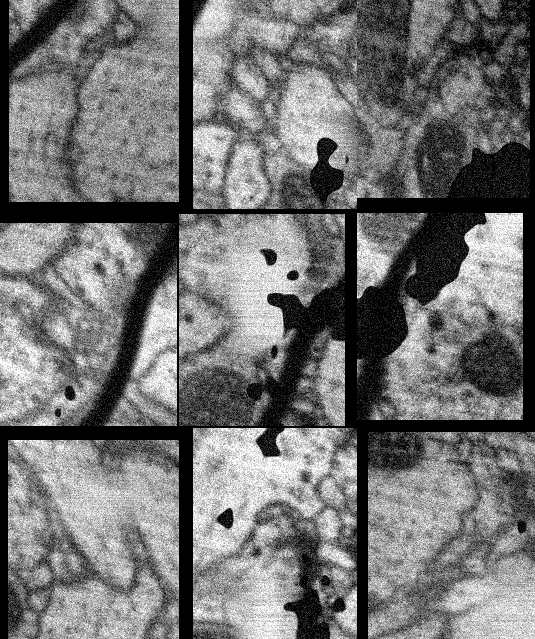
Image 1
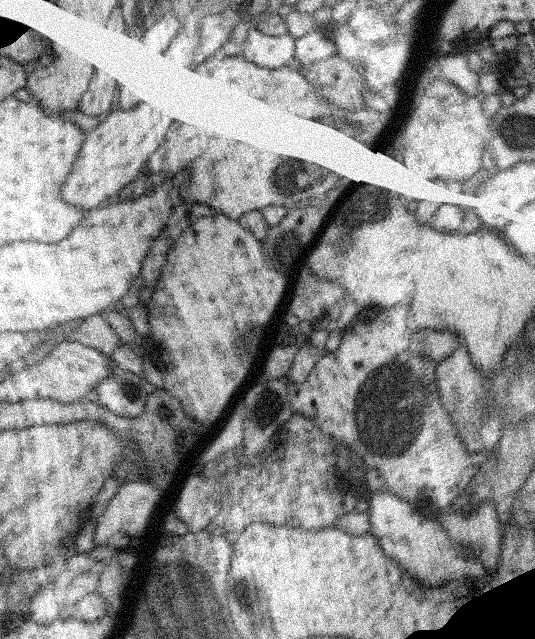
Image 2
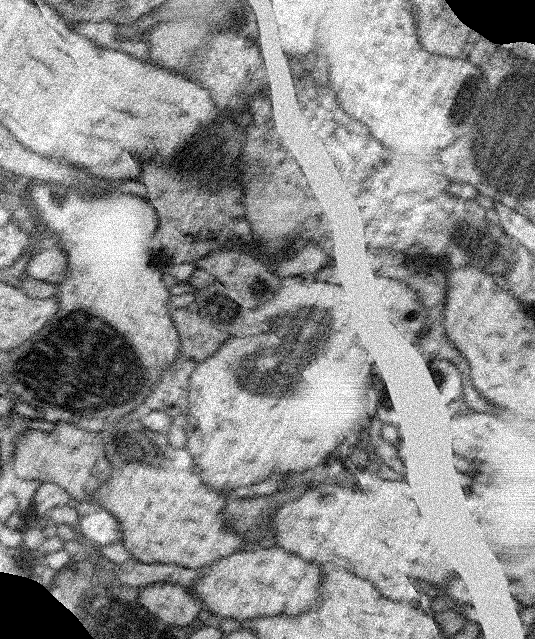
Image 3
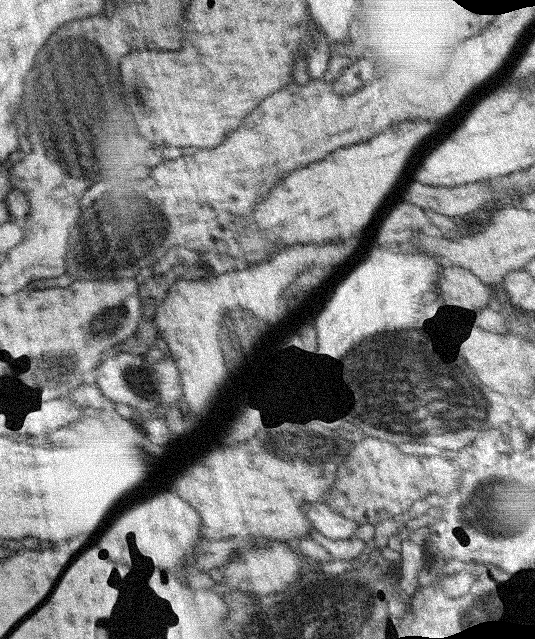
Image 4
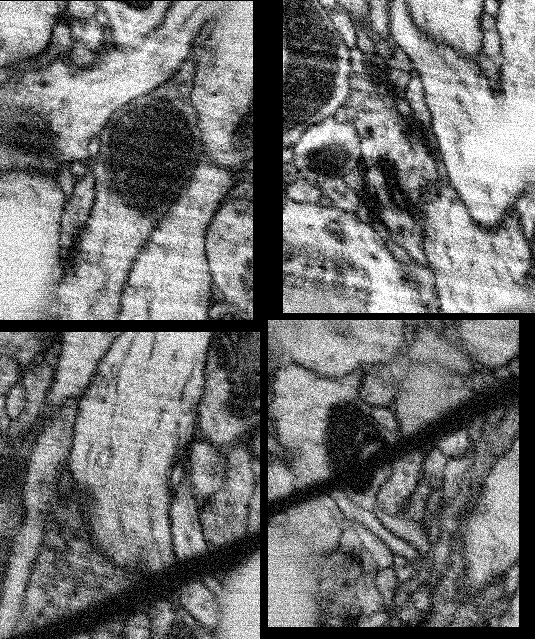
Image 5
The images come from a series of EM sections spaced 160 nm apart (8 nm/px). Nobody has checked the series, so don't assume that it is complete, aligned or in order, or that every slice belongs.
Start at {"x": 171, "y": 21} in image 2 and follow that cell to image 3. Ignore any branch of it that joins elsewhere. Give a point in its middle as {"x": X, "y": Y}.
{"x": 173, "y": 604}

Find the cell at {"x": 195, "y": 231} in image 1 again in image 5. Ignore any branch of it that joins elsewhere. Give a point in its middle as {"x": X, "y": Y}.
{"x": 289, "y": 69}

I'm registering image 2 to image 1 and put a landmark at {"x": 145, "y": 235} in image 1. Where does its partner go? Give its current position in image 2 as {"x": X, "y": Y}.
{"x": 404, "y": 421}

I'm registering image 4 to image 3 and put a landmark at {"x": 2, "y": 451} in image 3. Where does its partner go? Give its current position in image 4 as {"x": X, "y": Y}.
{"x": 468, "y": 492}

